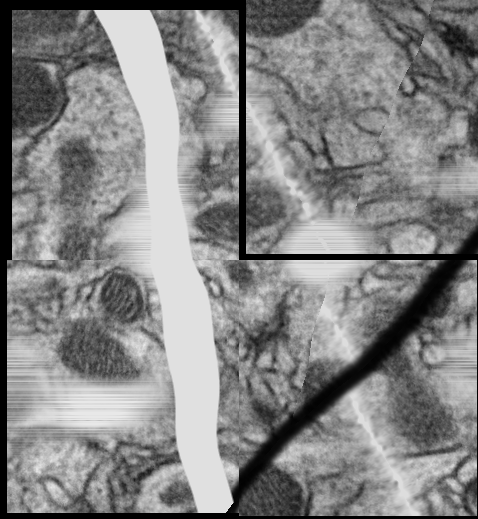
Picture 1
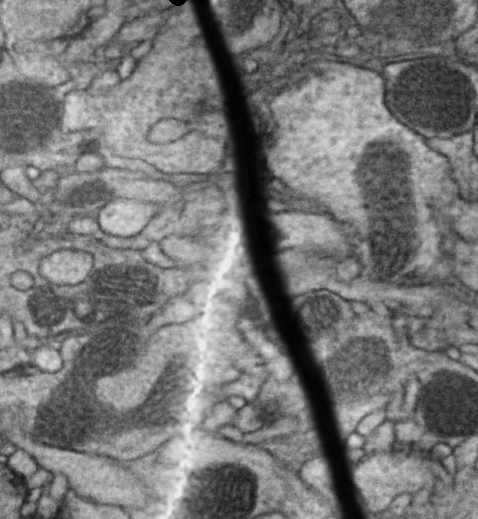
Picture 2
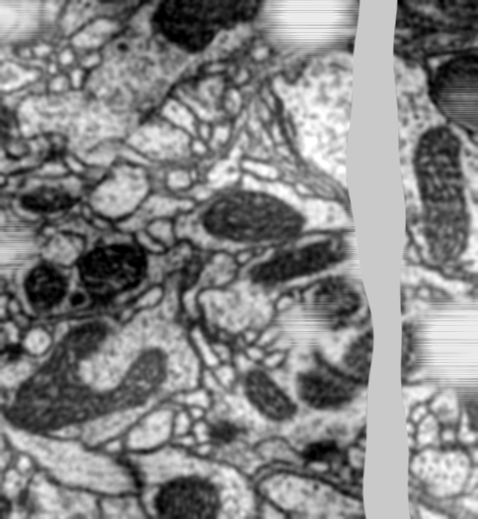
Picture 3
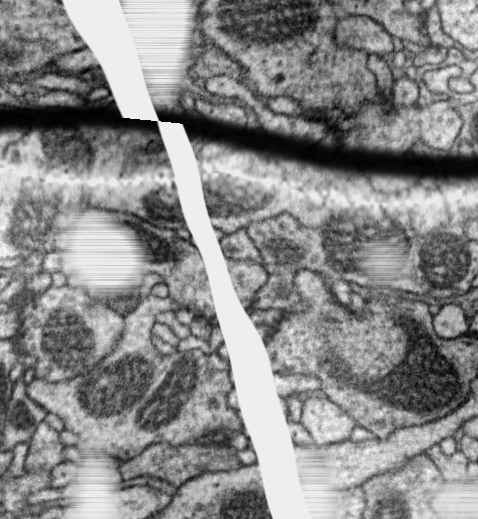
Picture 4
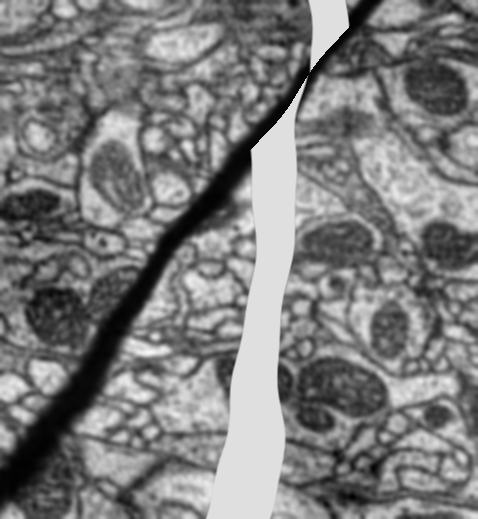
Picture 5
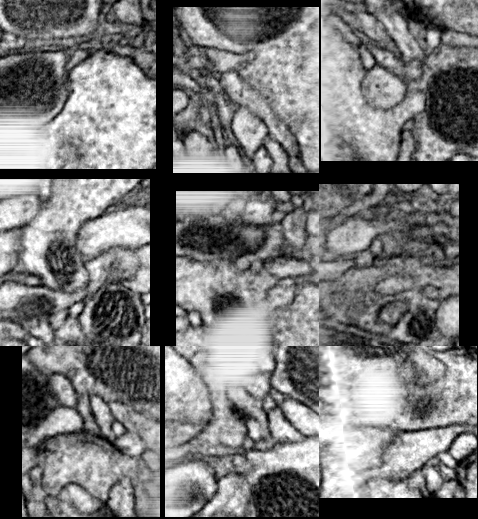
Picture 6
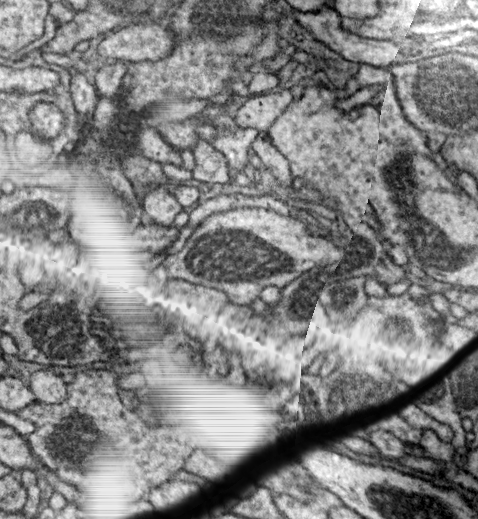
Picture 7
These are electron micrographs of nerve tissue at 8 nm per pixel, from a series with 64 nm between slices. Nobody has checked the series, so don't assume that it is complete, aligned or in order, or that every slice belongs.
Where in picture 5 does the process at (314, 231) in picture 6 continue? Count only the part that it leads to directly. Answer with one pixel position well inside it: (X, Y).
(169, 186)

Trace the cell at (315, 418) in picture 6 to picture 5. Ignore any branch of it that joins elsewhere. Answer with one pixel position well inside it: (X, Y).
(98, 421)

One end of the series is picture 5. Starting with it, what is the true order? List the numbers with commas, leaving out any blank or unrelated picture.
5, 7, 4, 3, 2, 1, 6

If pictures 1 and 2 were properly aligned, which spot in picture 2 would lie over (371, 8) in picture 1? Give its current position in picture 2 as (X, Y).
(166, 20)

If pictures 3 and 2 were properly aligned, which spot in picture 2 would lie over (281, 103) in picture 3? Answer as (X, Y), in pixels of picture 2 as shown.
(261, 116)

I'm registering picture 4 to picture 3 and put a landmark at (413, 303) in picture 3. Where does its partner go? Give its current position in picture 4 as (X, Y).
(66, 295)

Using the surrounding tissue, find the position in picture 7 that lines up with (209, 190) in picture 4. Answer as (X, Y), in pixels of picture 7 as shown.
(257, 259)

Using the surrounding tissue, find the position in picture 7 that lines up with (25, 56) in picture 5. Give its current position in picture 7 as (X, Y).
(29, 63)

